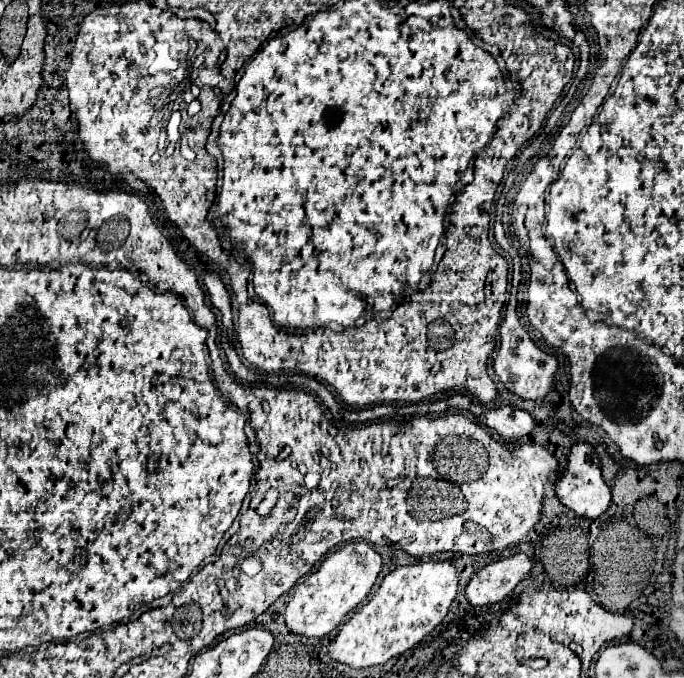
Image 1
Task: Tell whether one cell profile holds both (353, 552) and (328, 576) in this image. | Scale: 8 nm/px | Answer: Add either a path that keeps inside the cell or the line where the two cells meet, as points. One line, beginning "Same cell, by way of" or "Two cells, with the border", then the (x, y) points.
Same cell, by way of (342, 562)

